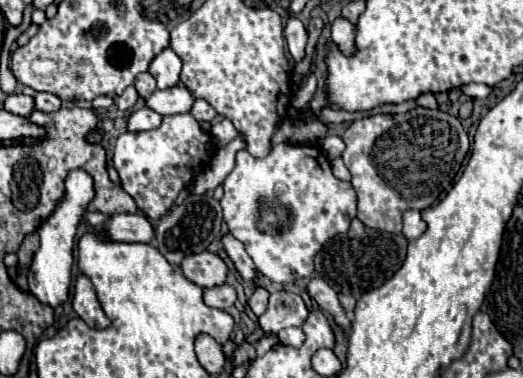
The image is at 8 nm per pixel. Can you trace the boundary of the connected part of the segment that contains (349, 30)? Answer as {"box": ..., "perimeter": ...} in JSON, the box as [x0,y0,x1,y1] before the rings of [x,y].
{"box":[332,17,356,55],"perimeter":[[[336,17],[332,21],[332,41],[342,49],[342,53],[352,55],[356,53],[354,47],[354,25],[344,17]]]}

